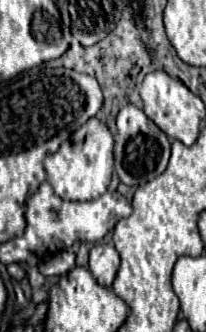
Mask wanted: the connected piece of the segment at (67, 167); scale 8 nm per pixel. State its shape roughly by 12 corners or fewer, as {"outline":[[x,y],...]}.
{"outline":[[88,119],[44,159],[70,201],[98,199],[112,179],[114,137]]}

